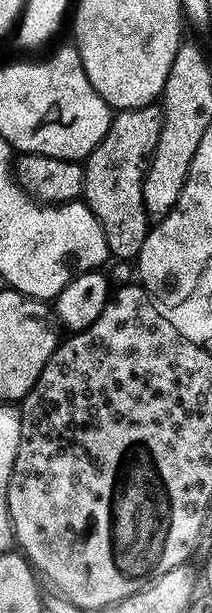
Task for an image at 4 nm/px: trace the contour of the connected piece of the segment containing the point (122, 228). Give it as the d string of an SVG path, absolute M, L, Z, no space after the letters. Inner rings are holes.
M157 103L146 104L143 108L121 109L111 119L108 134L104 134L102 141L85 157L86 177L82 183L82 196L104 230L113 259L133 261L140 254L140 246L144 246L144 238L150 233L152 220L146 215L142 183L161 129L162 109Z

